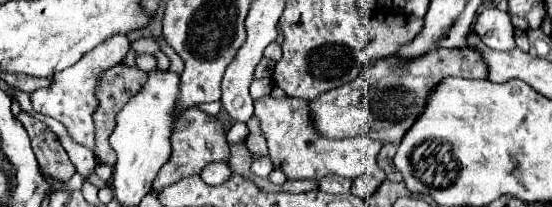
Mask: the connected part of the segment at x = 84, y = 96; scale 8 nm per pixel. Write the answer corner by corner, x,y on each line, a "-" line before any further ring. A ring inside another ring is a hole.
117,34
115,38
107,38
107,42
101,42
99,46
95,46
95,50
87,52
77,64
73,64
71,68
65,68
63,72
55,74
51,84
47,88
39,88
35,92
29,94
31,98
31,104
37,112
45,114
45,116
51,116
55,120
59,120
69,136
89,148
91,152
95,152
95,126
93,126
93,112
97,110
99,102
97,102
97,82
99,78
103,76
103,72
107,72
109,68
121,64
125,60
129,52
129,40
125,34

